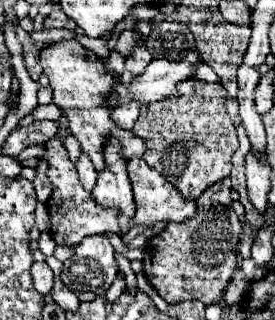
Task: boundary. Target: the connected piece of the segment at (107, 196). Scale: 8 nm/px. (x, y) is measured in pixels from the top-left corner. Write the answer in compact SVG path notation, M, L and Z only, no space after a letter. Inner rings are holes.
M109 137L105 141L105 167L97 175L97 183L93 187L93 197L103 207L119 207L119 225L123 231L129 229L129 223L135 213L133 193L125 169L125 159L121 155L121 143Z

